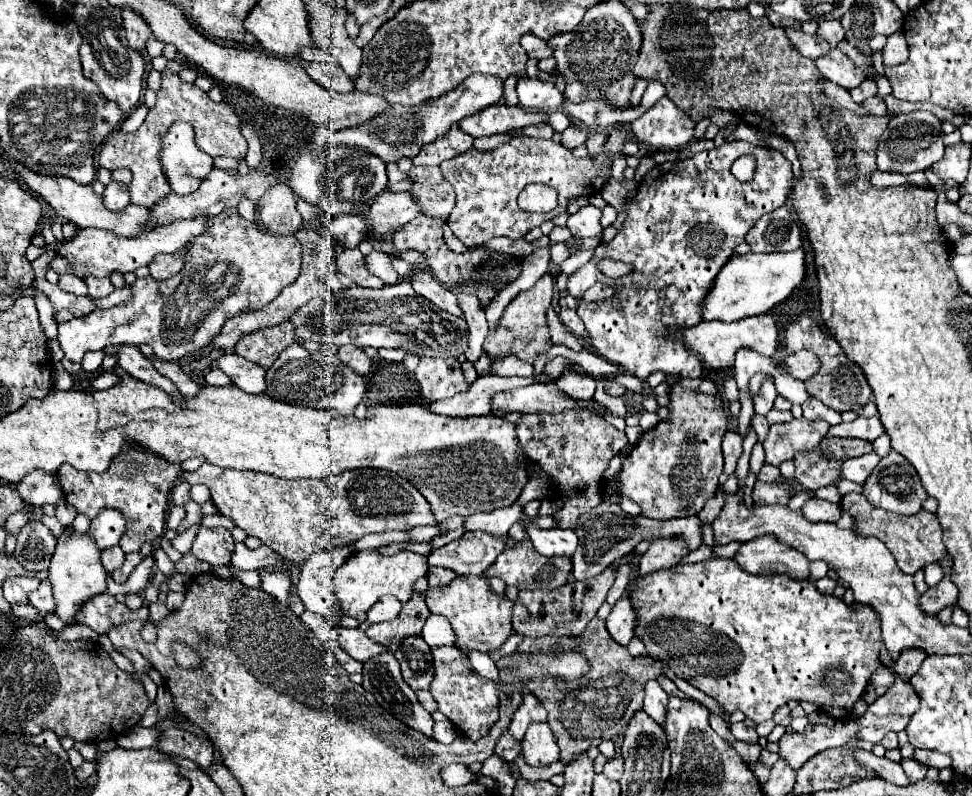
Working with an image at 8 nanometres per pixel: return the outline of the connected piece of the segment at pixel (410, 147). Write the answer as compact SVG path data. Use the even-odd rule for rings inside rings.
M475 73L469 79L465 79L465 83L461 83L461 87L449 91L447 95L441 95L439 99L427 101L417 107L393 105L393 111L389 111L389 115L381 115L381 119L375 119L373 123L365 123L365 127L353 127L353 129L341 131L341 133L329 133L329 131L325 131L325 127L317 127L315 135L313 135L313 147L317 151L323 151L327 145L333 145L333 143L353 145L353 147L361 147L365 151L369 149L379 159L385 159L385 163L397 161L401 157L413 159L421 151L423 145L435 141L461 117L477 113L493 103L499 103L501 99L503 99L503 79L493 77L493 75Z

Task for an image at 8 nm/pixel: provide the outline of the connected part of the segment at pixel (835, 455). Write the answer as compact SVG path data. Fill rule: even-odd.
M825 437L821 439L817 449L803 451L793 457L795 479L809 491L825 487L819 483L837 483L841 479L837 477L841 475L841 463L849 457L857 457L869 451L873 451L869 441Z

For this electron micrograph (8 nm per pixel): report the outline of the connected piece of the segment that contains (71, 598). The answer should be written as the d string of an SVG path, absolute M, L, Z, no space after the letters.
M65 527L65 531L61 535L57 535L55 553L53 553L51 565L49 565L49 581L53 585L53 595L55 595L55 603L57 603L55 613L63 621L75 619L77 607L81 607L81 603L85 603L93 595L105 593L107 573L101 567L99 555L101 555L101 551L97 549L97 545L89 533L75 533L73 527Z

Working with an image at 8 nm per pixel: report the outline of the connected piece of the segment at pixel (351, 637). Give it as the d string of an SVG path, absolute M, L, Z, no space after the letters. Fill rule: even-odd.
M339 629L339 643L349 657L361 663L381 651L387 651L387 647L379 647L379 643L373 643L373 639L369 639L365 631L359 629Z

